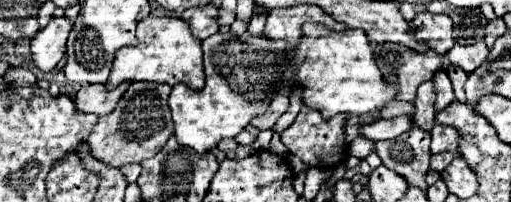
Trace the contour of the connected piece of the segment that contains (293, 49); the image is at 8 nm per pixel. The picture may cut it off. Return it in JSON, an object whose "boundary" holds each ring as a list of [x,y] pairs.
{"boundary":[[[307,22],[303,26],[303,38],[299,44],[289,46],[287,42],[277,42],[267,36],[255,36],[251,32],[245,32],[241,36],[219,36],[221,32],[201,40],[203,46],[203,64],[205,64],[205,88],[192,90],[185,84],[177,84],[172,87],[169,94],[169,108],[175,122],[175,138],[181,142],[181,146],[193,148],[195,152],[203,154],[217,146],[221,138],[233,138],[237,136],[251,118],[263,114],[269,106],[269,102],[277,94],[291,94],[291,90],[297,86],[301,88],[301,100],[311,110],[317,110],[323,118],[333,118],[339,112],[347,114],[369,114],[379,112],[387,102],[395,100],[397,86],[383,82],[381,72],[375,64],[373,50],[369,46],[369,40],[363,30],[347,28],[343,32],[333,32],[321,24]]]}

